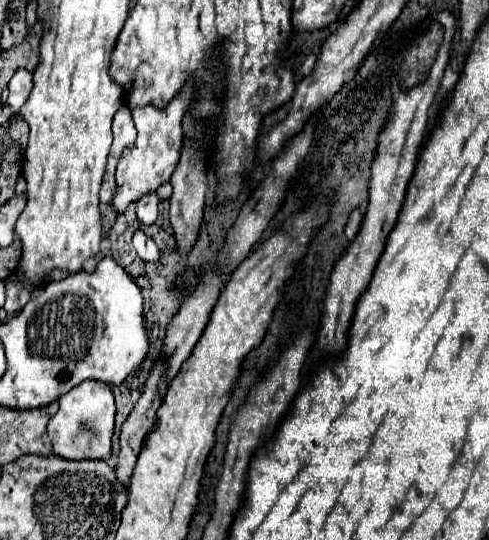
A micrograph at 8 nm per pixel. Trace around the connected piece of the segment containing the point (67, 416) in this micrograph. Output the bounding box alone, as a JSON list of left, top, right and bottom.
[47,381,115,461]

